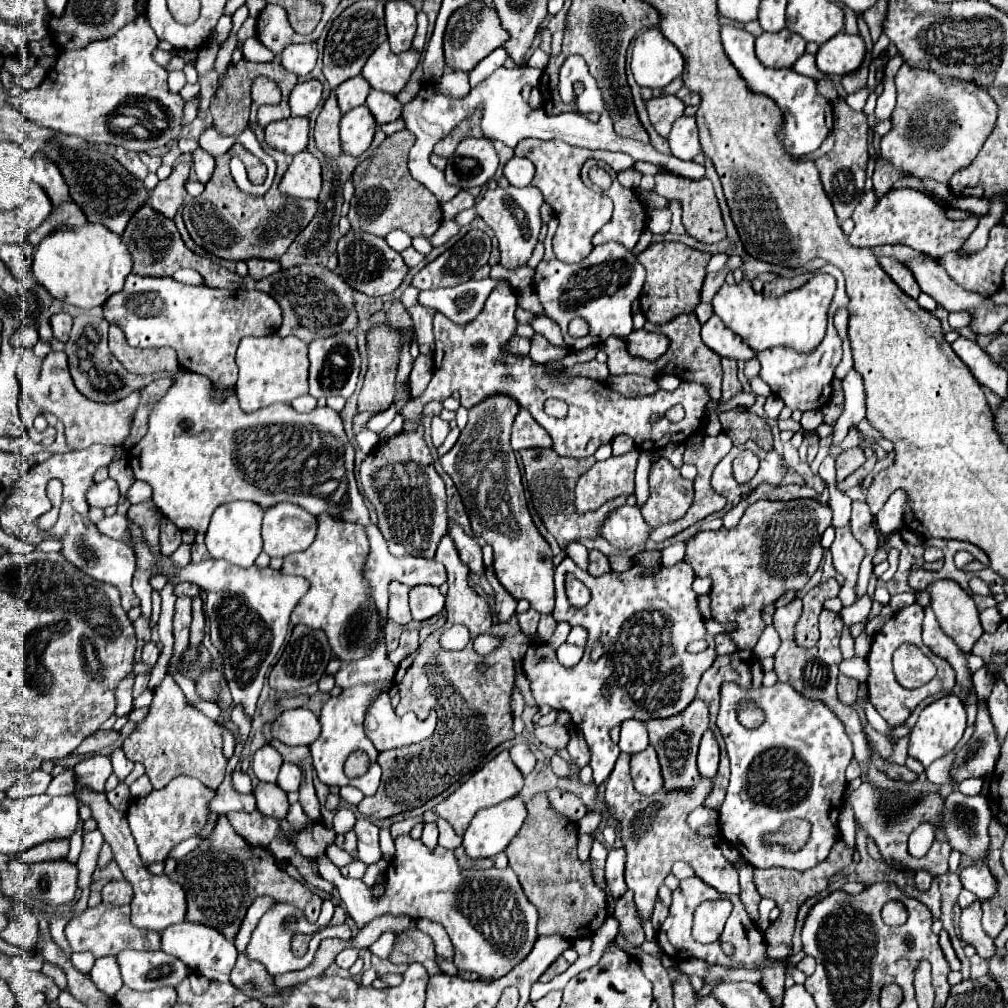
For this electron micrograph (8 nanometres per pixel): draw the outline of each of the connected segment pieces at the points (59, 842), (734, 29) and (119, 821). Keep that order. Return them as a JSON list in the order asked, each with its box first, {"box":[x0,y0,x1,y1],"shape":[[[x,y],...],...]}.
[{"box":[15,839,69,863],"shape":[[[53,839],[53,841],[41,843],[41,845],[35,845],[33,849],[27,849],[25,853],[19,853],[15,859],[23,861],[23,863],[37,863],[37,861],[65,857],[67,851],[69,851],[69,839]]]},{"box":[721,25,833,157],"shape":[[[723,25],[721,41],[729,61],[743,75],[749,89],[769,95],[781,109],[783,125],[779,131],[779,139],[783,143],[783,149],[793,157],[801,157],[805,153],[813,153],[815,149],[819,149],[821,143],[827,139],[827,135],[833,131],[833,107],[827,99],[823,99],[815,91],[815,79],[803,77],[793,69],[773,69],[773,67],[761,65],[761,61],[753,51],[755,37],[737,25]]]},{"box":[75,787,187,931],"shape":[[[83,787],[83,789],[77,789],[77,791],[75,791],[75,797],[77,797],[83,805],[87,805],[87,807],[91,809],[93,819],[97,821],[97,829],[103,833],[105,841],[107,841],[107,843],[111,845],[111,849],[113,849],[113,859],[117,861],[117,865],[119,865],[121,871],[123,871],[123,877],[131,883],[131,887],[133,887],[133,891],[135,891],[133,901],[131,901],[131,911],[133,911],[133,913],[131,913],[131,923],[133,923],[135,927],[143,927],[143,929],[151,929],[151,931],[163,931],[163,929],[167,929],[167,927],[173,925],[173,923],[185,921],[185,905],[187,905],[187,901],[185,901],[185,891],[181,889],[179,883],[169,881],[167,875],[157,877],[157,875],[151,875],[151,873],[147,871],[147,867],[143,865],[143,861],[141,861],[141,857],[139,857],[139,853],[137,853],[137,845],[135,845],[135,839],[133,839],[133,835],[131,835],[131,831],[129,831],[129,825],[127,825],[125,815],[119,813],[119,811],[115,811],[115,809],[109,805],[105,793],[97,793],[97,791],[93,791],[93,789],[85,789],[85,787]]]}]

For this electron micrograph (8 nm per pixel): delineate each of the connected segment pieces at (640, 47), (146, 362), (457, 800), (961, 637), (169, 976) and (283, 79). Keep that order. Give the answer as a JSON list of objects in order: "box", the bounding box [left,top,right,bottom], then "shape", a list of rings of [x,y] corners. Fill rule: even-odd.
[{"box":[631,29,683,87],"shape":[[[649,29],[635,37],[631,71],[641,87],[665,87],[683,71],[683,57],[659,29]]]},{"box":[109,325,179,375],"shape":[[[117,325],[109,327],[109,349],[123,363],[123,367],[137,375],[171,371],[177,373],[179,361],[175,349],[159,347],[159,349],[137,349],[125,341],[123,331]]]},{"box":[435,751,523,835],"shape":[[[501,751],[495,759],[491,759],[483,769],[479,769],[471,779],[467,779],[453,795],[449,795],[443,803],[439,803],[435,807],[437,815],[443,817],[445,821],[451,823],[451,827],[455,829],[457,835],[463,835],[473,819],[473,815],[479,811],[479,809],[485,809],[485,807],[493,807],[513,795],[517,795],[523,787],[523,775],[521,771],[515,767],[515,763],[511,761],[509,757],[509,751]]]},{"box":[925,579,983,653],"shape":[[[937,579],[925,591],[931,597],[931,609],[941,629],[969,653],[973,641],[983,635],[975,601],[953,579]]]},{"box":[117,951,189,991],"shape":[[[125,951],[117,955],[123,983],[137,991],[177,987],[189,977],[189,967],[163,951]]]},{"box":[211,59,297,135],"shape":[[[241,59],[239,63],[231,65],[227,69],[227,75],[225,75],[225,81],[223,85],[217,89],[215,97],[213,97],[213,103],[211,103],[211,115],[213,115],[213,125],[215,129],[221,133],[221,135],[239,135],[247,129],[247,121],[249,121],[249,105],[251,105],[251,83],[255,77],[259,75],[265,75],[269,79],[273,79],[281,91],[283,91],[283,101],[281,105],[277,105],[277,119],[285,119],[291,115],[291,109],[289,109],[289,93],[291,89],[297,85],[297,75],[295,73],[289,73],[279,61],[271,61],[271,63],[253,63],[253,61],[245,61]]]}]

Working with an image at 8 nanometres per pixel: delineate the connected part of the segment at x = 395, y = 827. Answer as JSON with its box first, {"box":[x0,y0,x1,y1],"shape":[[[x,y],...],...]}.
{"box":[390,816,424,839],"shape":[[[422,816],[396,822],[390,827],[391,835],[395,839],[400,835],[409,834],[411,829],[420,822],[424,823]]]}

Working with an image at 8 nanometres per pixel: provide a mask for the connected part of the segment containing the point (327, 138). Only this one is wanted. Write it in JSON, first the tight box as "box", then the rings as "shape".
{"box":[313,93,341,159],"shape":[[[331,93],[331,97],[325,101],[323,111],[317,117],[315,131],[313,131],[313,137],[317,141],[317,149],[325,157],[331,157],[331,159],[335,159],[335,157],[341,155],[339,119],[341,119],[341,111],[339,111],[339,105],[337,105],[335,95]]]}

